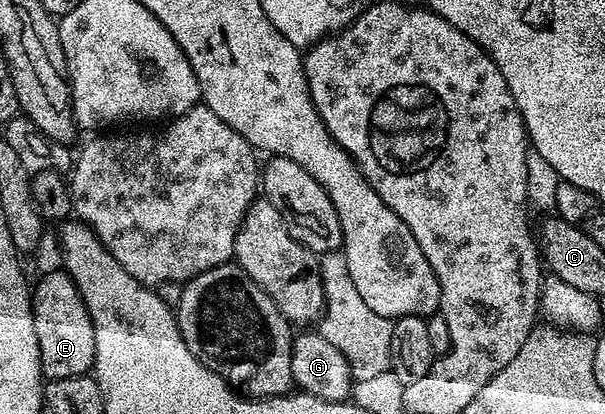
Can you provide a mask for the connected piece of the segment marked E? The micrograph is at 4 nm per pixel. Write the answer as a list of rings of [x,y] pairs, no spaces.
[[[63,269],[48,271],[37,283],[34,283],[32,316],[34,317],[34,333],[38,333],[40,369],[45,380],[78,377],[87,375],[93,370],[96,361],[94,325],[67,271]]]

